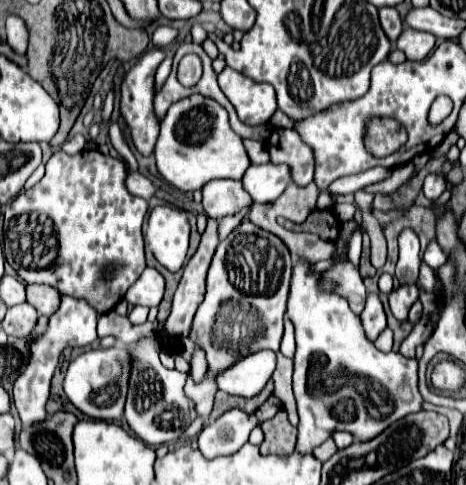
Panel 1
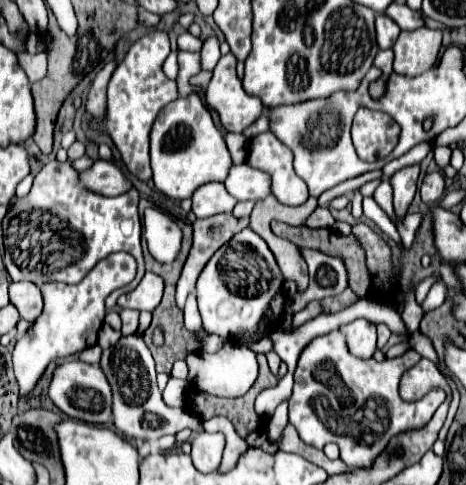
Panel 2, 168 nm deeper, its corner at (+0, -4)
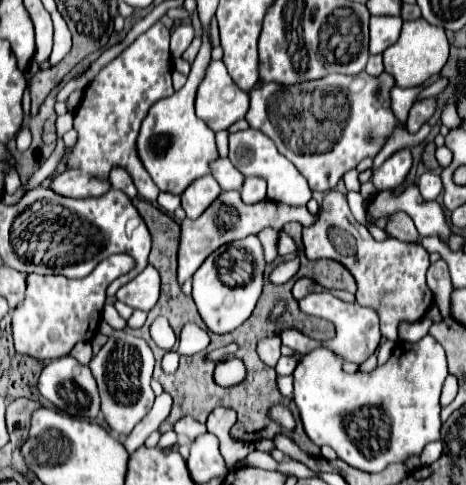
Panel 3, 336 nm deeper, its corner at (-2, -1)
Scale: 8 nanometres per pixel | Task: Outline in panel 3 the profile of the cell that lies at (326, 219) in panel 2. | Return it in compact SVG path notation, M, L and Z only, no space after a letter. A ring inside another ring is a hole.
M226 190L210 204L210 208L204 210L202 216L196 220L184 218L180 222L180 244L178 244L178 282L184 284L184 280L192 278L196 268L222 244L242 240L250 234L258 234L264 228L282 228L288 222L300 222L302 226L314 224L316 216L312 216L306 206L288 206L278 204L272 200L262 200L258 204L244 204L238 190Z

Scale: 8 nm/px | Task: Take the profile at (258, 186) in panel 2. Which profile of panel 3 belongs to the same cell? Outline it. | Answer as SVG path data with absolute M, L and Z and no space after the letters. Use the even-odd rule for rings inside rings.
M218 158L214 164L210 164L210 174L216 178L216 182L222 186L222 190L240 190L244 176L232 166L228 158Z

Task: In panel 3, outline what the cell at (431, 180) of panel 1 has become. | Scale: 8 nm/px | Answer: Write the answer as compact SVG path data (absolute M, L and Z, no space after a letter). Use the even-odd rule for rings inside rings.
M424 172L418 180L418 188L424 200L436 200L438 194L442 192L442 180L434 172Z

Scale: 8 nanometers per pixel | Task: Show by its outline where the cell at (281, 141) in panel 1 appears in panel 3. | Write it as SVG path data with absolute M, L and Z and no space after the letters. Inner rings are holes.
M248 128L248 130L230 134L228 136L228 158L244 176L262 176L268 182L268 198L270 200L286 202L292 206L306 206L308 200L312 198L306 178L302 178L300 172L296 170L296 166L276 150L274 142L258 130Z

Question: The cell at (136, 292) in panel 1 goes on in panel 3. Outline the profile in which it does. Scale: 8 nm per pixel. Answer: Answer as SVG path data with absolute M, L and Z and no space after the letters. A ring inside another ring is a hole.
M146 266L144 272L140 272L134 280L124 284L118 292L116 298L130 308L138 308L148 312L156 302L160 294L160 274L154 266Z

